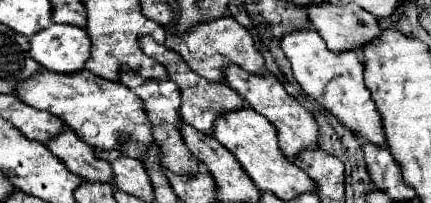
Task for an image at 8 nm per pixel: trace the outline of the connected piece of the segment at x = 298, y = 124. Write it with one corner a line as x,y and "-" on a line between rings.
228,66
226,72
228,72
228,74
224,74
226,84
232,90
236,90
258,114
266,116
274,124
274,128
278,130
280,148
284,150
284,154
288,158
294,158
302,150
318,148
318,124
316,124
314,116
294,96
290,96
284,90
284,86
278,82
278,78
274,74
264,74
264,76
248,74
244,70
238,70
238,66

